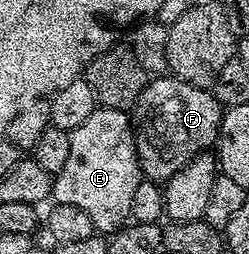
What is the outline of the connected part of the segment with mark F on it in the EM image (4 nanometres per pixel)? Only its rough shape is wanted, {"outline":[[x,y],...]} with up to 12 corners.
{"outline":[[173,74],[132,109],[143,177],[215,147],[223,107]]}

